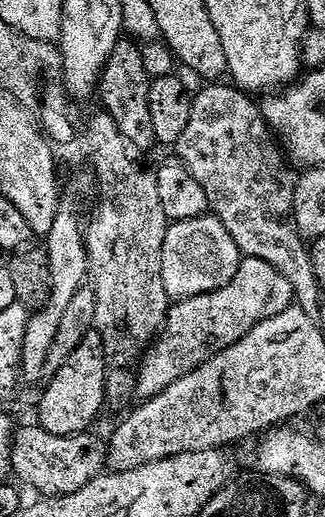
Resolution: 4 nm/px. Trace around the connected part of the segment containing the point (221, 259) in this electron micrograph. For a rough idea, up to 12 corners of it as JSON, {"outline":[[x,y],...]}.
{"outline":[[213,215],[175,221],[162,248],[175,302],[232,283],[243,254]]}

